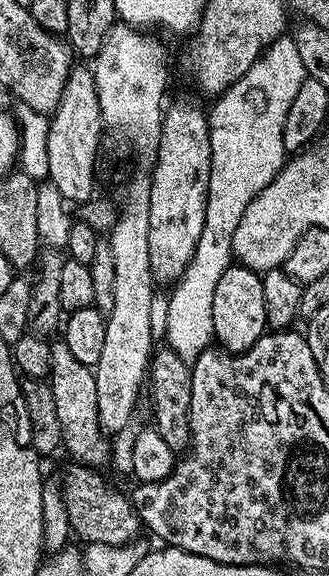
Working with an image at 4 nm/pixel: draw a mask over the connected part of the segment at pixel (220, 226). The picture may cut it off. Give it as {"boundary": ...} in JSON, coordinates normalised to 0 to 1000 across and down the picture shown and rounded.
{"boundary":[[[857,66],[821,76],[763,122],[739,128],[684,160],[657,168],[647,189],[632,189],[635,245],[641,247],[641,302],[635,304],[635,335],[623,345],[623,377],[617,378],[617,406],[605,406],[605,427],[593,427],[593,441],[562,469],[559,484],[602,493],[611,500],[538,500],[511,509],[514,536],[508,538],[508,569],[498,589],[511,602],[556,622],[556,628],[587,634],[650,595],[647,561],[641,559],[641,523],[653,517],[653,490],[702,464],[708,443],[708,415],[714,398],[726,394],[726,378],[739,378],[739,365],[763,358],[763,351],[854,299],[872,283],[872,266],[860,253],[860,219],[872,212],[872,191],[884,191],[884,177],[897,177],[897,163],[909,163],[909,149],[933,137],[921,115],[921,101],[909,101],[909,87],[888,68]]]}

